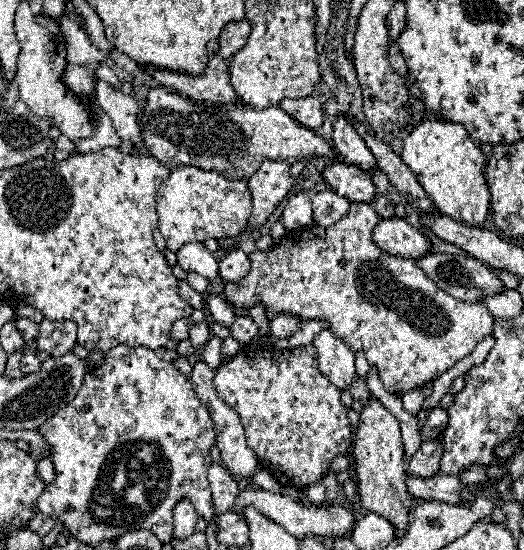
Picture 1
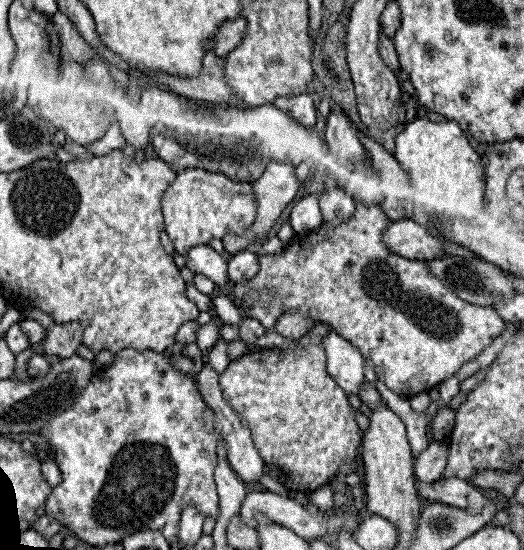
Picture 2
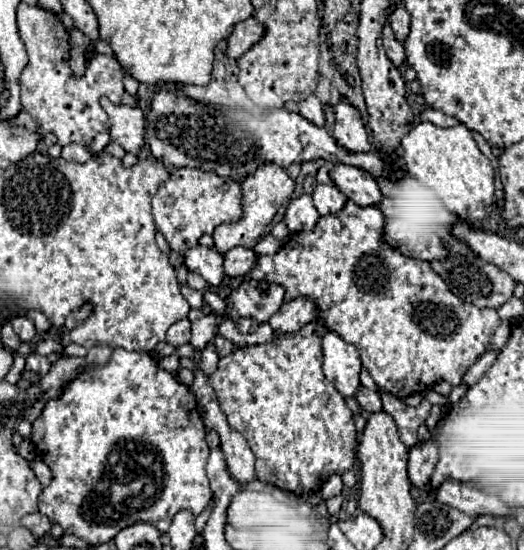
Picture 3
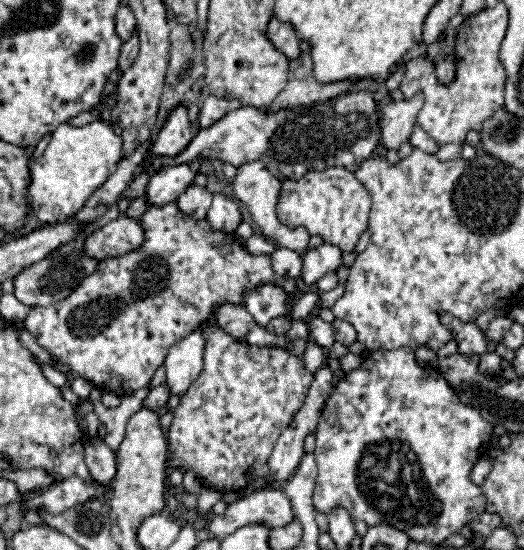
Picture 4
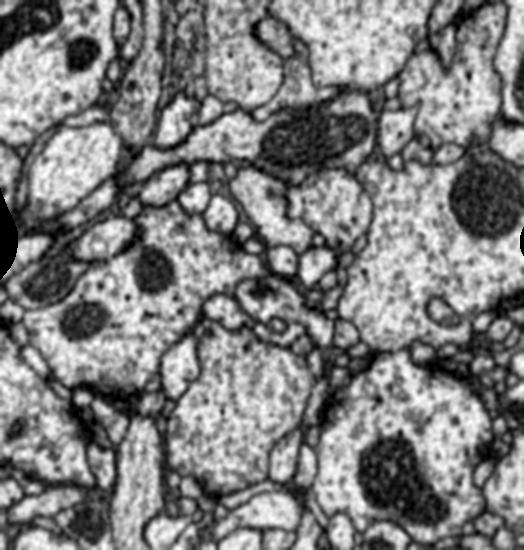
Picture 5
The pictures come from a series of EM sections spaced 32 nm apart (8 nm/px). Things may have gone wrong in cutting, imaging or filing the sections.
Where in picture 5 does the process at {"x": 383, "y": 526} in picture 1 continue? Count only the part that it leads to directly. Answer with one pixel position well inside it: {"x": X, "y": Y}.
{"x": 161, "y": 531}

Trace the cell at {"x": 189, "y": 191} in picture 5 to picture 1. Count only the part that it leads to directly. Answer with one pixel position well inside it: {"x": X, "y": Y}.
{"x": 328, "y": 208}

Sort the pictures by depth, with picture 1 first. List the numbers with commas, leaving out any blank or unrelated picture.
1, 2, 4, 3, 5

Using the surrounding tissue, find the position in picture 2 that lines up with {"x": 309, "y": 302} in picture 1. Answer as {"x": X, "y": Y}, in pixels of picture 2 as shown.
{"x": 316, "y": 304}

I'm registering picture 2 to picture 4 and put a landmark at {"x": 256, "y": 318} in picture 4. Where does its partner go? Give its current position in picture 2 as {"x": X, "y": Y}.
{"x": 274, "y": 320}

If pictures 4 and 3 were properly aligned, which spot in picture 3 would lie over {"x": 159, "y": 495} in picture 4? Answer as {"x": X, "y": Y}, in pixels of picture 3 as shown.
{"x": 364, "y": 495}

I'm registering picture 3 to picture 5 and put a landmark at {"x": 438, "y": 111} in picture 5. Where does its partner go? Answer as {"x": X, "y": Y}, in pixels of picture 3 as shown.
{"x": 85, "y": 111}

